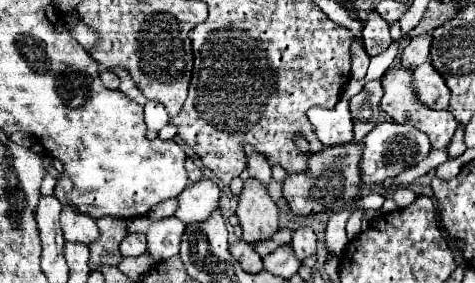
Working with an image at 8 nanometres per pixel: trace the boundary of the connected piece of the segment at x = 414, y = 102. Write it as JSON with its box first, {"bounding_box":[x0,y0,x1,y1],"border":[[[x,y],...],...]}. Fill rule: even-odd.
{"bounding_box":[381,61,457,149],"border":[[[401,61],[397,63],[397,67],[387,69],[387,73],[381,77],[381,85],[383,85],[383,91],[385,91],[385,95],[381,99],[381,107],[397,123],[407,123],[407,125],[413,125],[413,127],[425,131],[431,139],[433,149],[443,149],[445,145],[449,145],[449,141],[451,141],[451,137],[457,129],[457,121],[449,111],[427,109],[427,105],[421,105],[419,97],[415,97],[415,91],[411,91],[411,81],[413,81],[413,69],[405,67]]]}

